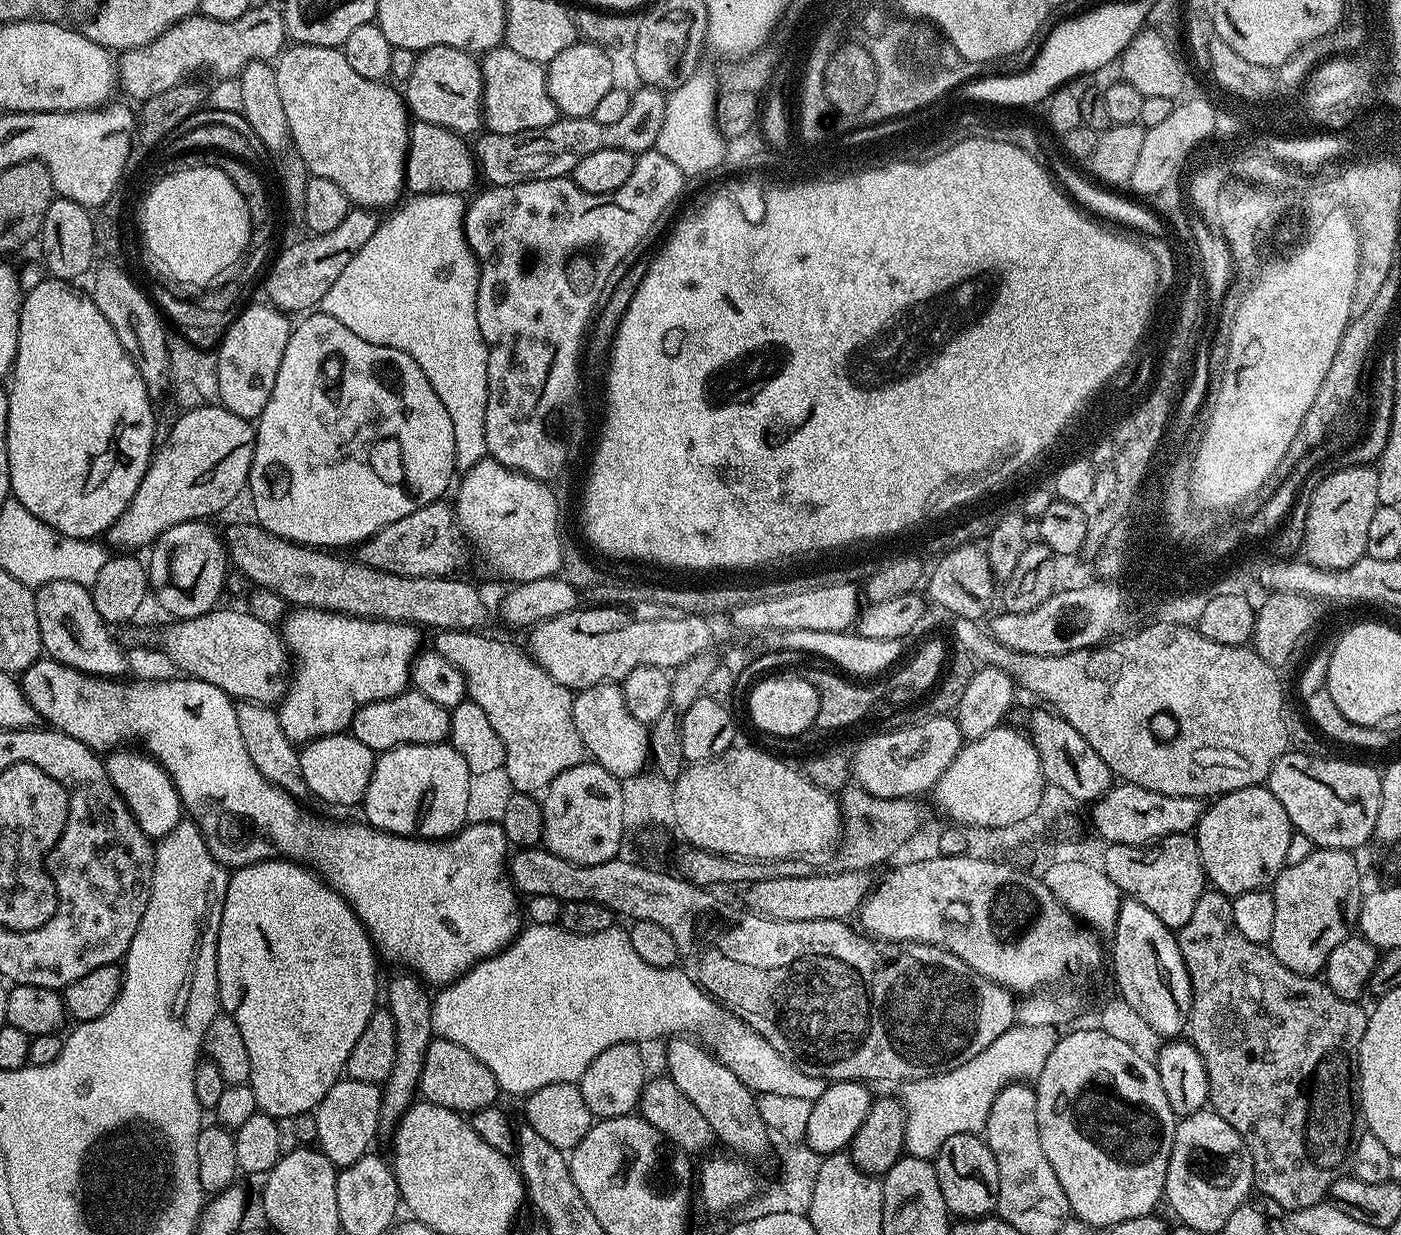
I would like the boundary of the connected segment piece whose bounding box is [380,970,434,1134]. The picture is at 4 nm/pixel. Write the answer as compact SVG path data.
M400 970L400 973L389 984L387 981L386 992L387 988L386 1007L394 1018L394 1026L396 1027L396 1057L394 1058L394 1070L390 1070L390 1076L388 1080L384 1081L380 1093L380 1132L384 1134L391 1133L395 1129L400 1119L404 1117L404 1111L417 1099L424 1052L434 1039L432 1035L432 996L430 992L427 992L429 989L426 987L425 981L411 971Z

